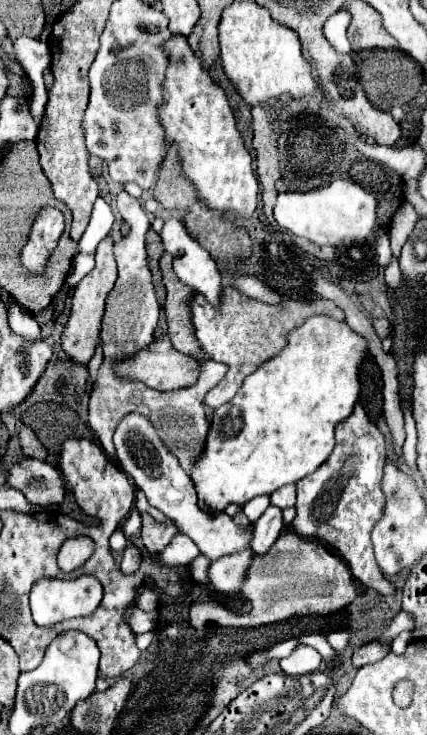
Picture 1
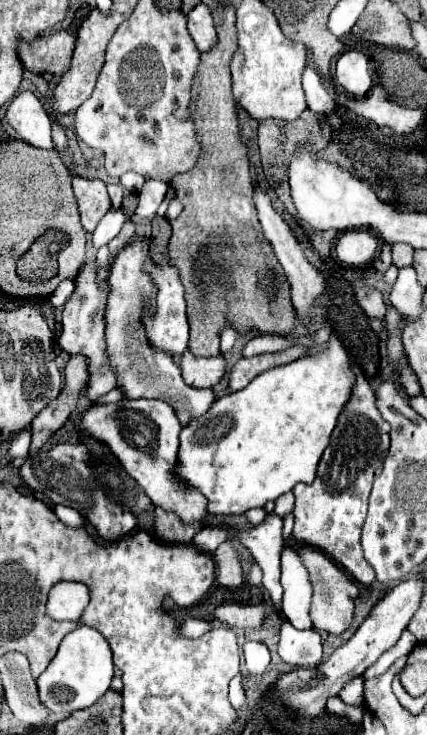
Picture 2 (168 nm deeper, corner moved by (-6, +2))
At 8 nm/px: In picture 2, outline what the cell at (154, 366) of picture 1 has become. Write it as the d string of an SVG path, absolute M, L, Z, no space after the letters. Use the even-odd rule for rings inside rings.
M186 350L180 358L182 378L192 388L214 388L226 372L224 356L216 358L194 358L190 350Z

